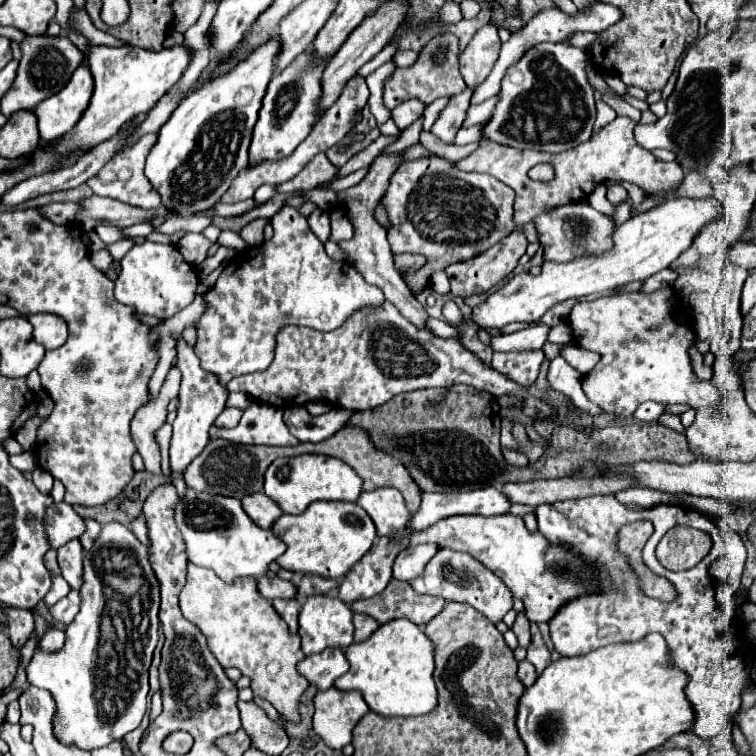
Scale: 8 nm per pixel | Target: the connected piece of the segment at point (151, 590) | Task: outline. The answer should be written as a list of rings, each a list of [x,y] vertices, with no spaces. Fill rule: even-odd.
[[[94,545],[90,551],[92,557],[86,553],[84,559],[84,585],[80,589],[82,607],[66,629],[64,647],[54,653],[36,649],[32,661],[26,667],[28,683],[50,691],[56,701],[56,715],[52,723],[56,739],[82,751],[94,751],[112,741],[120,741],[126,733],[140,725],[146,713],[148,667],[158,643],[160,625],[160,589],[156,587],[158,581],[152,569],[144,569],[140,573],[142,563],[136,561],[136,553],[124,553],[124,549],[96,549]],[[112,557],[116,565],[112,563]],[[144,579],[148,585],[144,585]],[[144,609],[148,609],[148,617],[144,617]],[[104,627],[118,627],[118,651],[112,667],[108,667],[108,661],[104,659],[108,653],[102,651]]]

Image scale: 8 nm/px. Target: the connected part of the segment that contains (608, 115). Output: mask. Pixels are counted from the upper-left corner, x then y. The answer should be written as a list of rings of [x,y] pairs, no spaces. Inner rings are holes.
[[[598,101],[596,103],[596,121],[594,123],[593,132],[603,128],[604,125],[608,125],[612,119],[616,119],[614,109],[612,109],[608,103]]]

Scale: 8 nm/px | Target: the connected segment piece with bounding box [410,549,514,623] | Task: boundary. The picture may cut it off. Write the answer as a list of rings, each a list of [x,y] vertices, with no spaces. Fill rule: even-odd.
[[[440,549],[440,553],[436,553],[428,561],[424,573],[412,579],[410,585],[416,593],[438,595],[438,597],[444,597],[446,601],[468,603],[480,613],[484,613],[492,623],[502,621],[502,617],[512,609],[512,599],[514,599],[512,591],[504,585],[504,581],[498,575],[494,575],[488,567],[484,567],[472,555],[462,551],[452,551],[452,549]]]

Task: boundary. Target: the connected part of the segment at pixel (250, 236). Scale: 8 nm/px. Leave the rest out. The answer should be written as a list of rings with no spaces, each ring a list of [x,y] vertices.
[[[254,219],[244,227],[244,239],[250,247],[262,243],[262,231],[264,231],[266,223],[270,223],[270,219]]]

